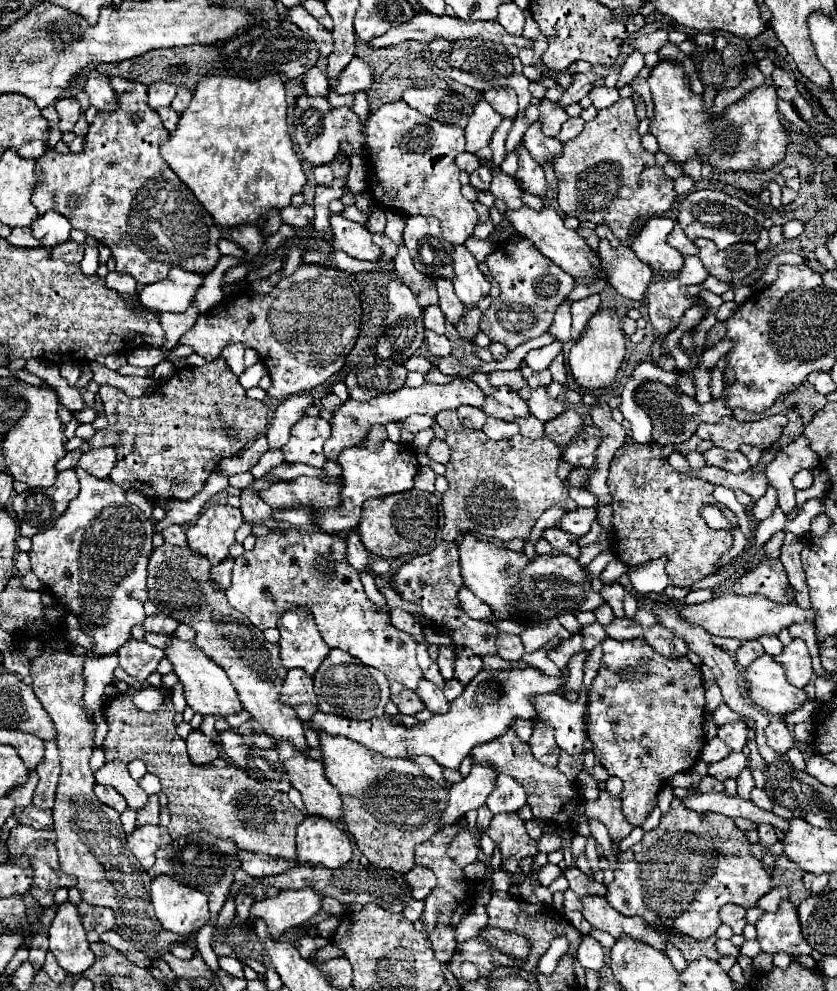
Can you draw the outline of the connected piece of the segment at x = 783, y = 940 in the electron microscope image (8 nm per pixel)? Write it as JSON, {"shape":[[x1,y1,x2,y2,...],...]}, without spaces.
{"shape":[[784,899,776,913,760,915,755,927,764,953,774,955,776,951,784,951,788,955,810,955,813,950,800,931,798,911,790,899]]}

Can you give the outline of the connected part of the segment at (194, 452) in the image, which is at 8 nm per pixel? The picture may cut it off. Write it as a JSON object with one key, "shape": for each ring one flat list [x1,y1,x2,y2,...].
{"shape":[[222,357,202,367,176,369,172,379,160,383,152,395,140,399,130,399,126,393,116,391,108,385,102,385,98,395,104,403,104,413,110,427,104,431,96,431,96,435,88,441,90,447,116,447,118,457,110,479,124,491,140,491,154,505,160,505,164,509,168,509,170,499,190,499,192,495,200,493,204,481,216,469,216,463,224,457,236,455,248,441,248,435,260,435,266,431,268,425,266,405,262,401,246,399,238,377,230,371,226,359]]}

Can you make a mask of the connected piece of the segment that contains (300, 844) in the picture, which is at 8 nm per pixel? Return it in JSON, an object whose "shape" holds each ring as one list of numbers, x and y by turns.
{"shape":[[308,815,298,825,296,855,298,863,336,869,352,859,352,843,338,823,318,815]]}

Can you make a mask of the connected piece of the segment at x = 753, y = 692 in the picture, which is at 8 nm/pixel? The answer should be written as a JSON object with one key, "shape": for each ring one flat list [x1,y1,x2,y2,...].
{"shape":[[762,655,748,665,742,671,742,679,752,703,772,715,794,713,808,699,802,689,796,689,786,681,784,667,770,655]]}

